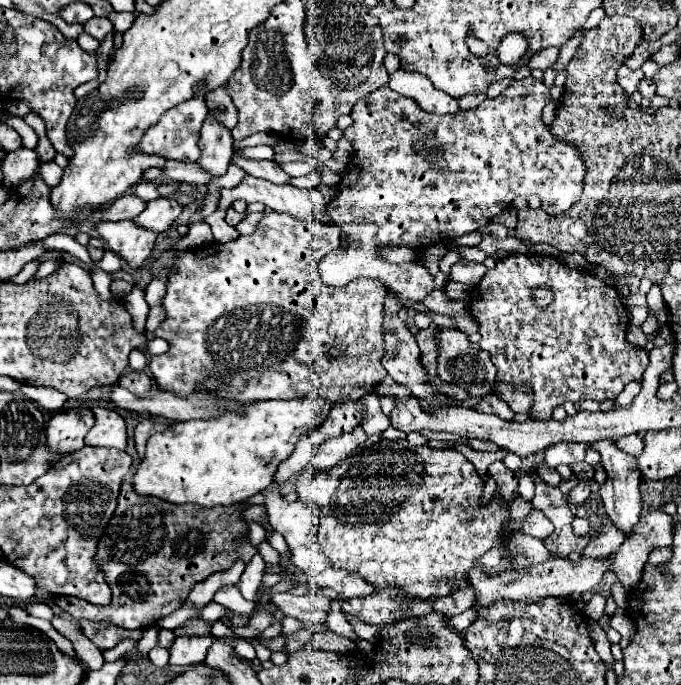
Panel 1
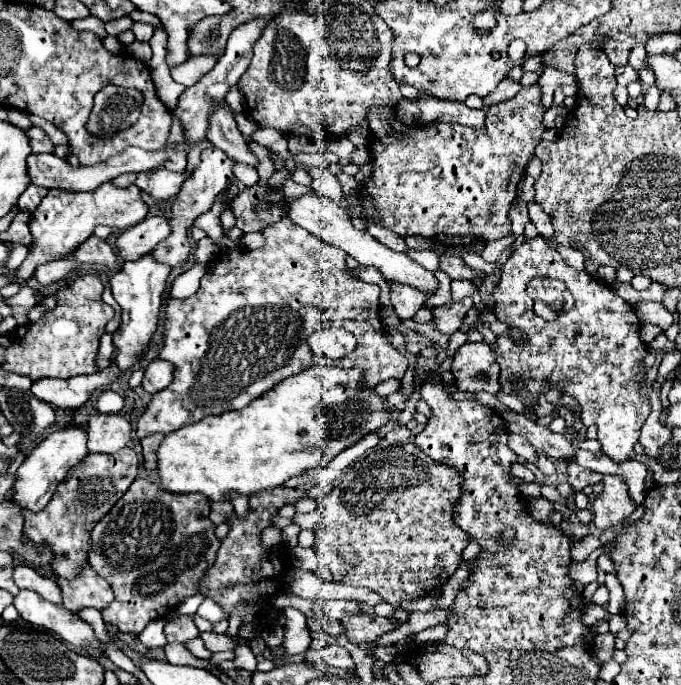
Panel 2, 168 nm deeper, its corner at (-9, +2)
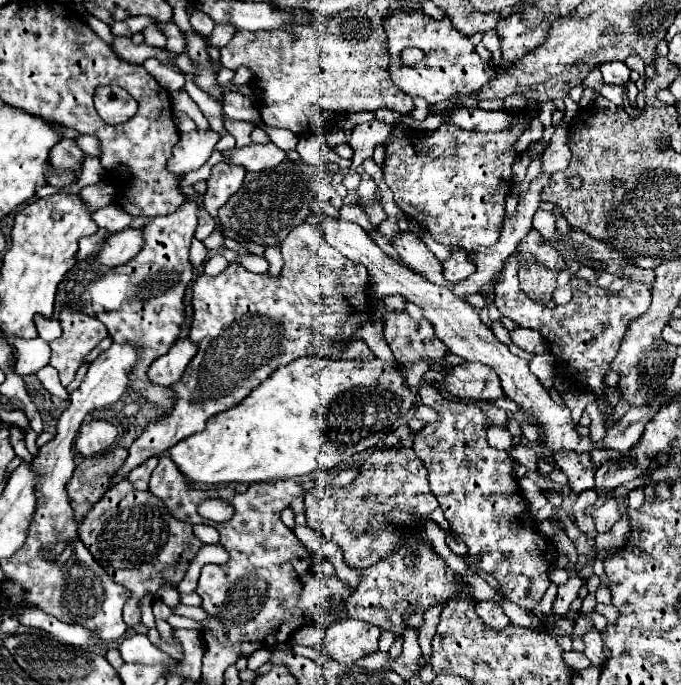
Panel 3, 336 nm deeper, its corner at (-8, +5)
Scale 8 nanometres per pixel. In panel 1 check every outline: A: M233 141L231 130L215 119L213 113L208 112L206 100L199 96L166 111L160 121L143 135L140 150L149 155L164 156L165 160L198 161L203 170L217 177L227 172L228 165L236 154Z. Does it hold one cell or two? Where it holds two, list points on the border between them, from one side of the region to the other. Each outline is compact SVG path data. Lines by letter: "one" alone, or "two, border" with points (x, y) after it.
A: two, border (208, 112), (203, 119), (199, 131), (200, 156), (198, 160)

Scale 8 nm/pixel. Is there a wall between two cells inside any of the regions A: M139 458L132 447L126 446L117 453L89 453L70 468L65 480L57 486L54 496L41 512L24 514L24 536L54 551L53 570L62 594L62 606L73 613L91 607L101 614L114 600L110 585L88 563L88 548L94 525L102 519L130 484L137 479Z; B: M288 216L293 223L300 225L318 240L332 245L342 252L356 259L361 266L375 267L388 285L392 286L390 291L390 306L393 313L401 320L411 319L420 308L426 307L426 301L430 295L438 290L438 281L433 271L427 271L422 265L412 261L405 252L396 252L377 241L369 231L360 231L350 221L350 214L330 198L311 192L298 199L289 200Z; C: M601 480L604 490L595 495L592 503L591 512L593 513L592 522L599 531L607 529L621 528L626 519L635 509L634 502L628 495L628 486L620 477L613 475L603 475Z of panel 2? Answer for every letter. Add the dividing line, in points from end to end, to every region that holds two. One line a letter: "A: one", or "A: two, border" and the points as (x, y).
A: two, border (87, 563), (78, 570), (77, 575), (74, 577), (56, 576)
B: two, border (392, 286), (395, 283), (408, 284), (428, 296)
C: one

